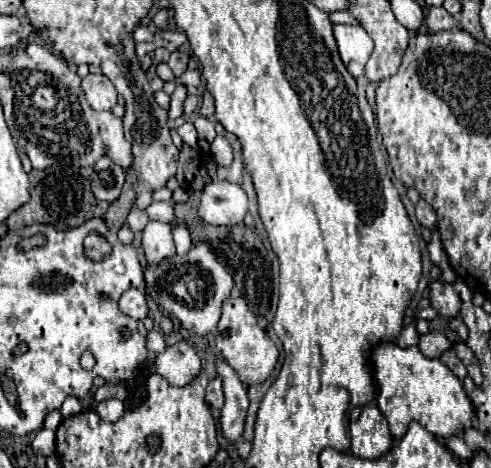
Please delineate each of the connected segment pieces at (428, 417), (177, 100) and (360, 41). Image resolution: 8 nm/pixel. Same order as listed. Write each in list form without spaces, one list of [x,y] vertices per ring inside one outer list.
[[[380,343],[372,355],[374,377],[378,385],[376,405],[390,425],[394,439],[402,439],[410,421],[418,421],[434,437],[452,437],[472,427],[474,405],[466,395],[462,381],[440,361],[428,359],[418,347],[400,349],[394,343]]]
[[[180,83],[180,85],[176,87],[176,91],[172,93],[172,97],[170,97],[170,109],[168,109],[170,123],[172,123],[176,117],[182,115],[182,103],[184,103],[184,99],[186,99],[186,87]]]
[[[334,25],[340,57],[354,79],[364,75],[364,65],[372,53],[372,39],[362,25]]]

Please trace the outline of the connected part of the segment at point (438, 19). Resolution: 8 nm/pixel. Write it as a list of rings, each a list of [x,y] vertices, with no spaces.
[[[430,7],[426,15],[426,25],[430,31],[446,31],[452,29],[456,23],[454,17],[444,7]]]

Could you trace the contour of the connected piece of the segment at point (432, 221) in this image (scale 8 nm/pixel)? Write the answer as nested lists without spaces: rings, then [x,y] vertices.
[[[420,199],[420,201],[416,203],[416,219],[418,219],[418,223],[424,225],[426,229],[430,229],[430,231],[436,229],[436,211],[434,211],[424,199]]]

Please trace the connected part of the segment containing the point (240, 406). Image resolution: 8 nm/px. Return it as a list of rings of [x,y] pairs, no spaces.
[[[224,359],[216,361],[216,371],[222,377],[222,387],[224,387],[224,395],[226,395],[226,403],[222,407],[222,417],[220,417],[222,433],[228,441],[236,443],[244,431],[244,417],[246,417],[246,409],[248,409],[248,391],[246,391],[246,385],[238,379],[236,371]]]

